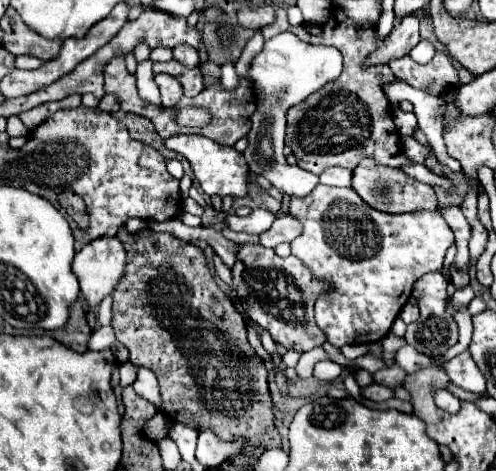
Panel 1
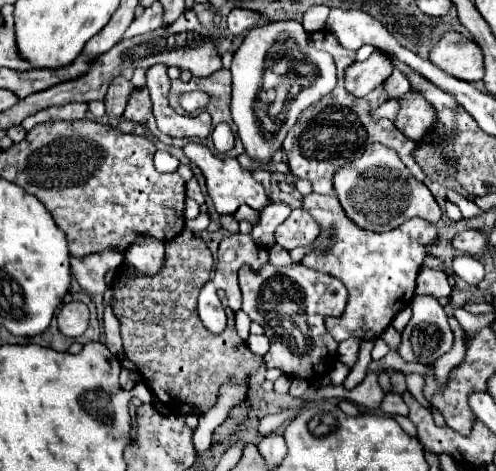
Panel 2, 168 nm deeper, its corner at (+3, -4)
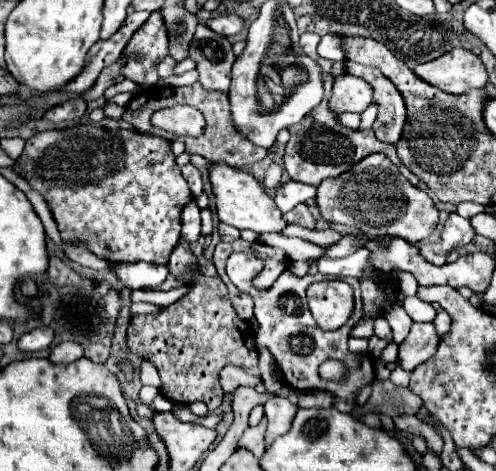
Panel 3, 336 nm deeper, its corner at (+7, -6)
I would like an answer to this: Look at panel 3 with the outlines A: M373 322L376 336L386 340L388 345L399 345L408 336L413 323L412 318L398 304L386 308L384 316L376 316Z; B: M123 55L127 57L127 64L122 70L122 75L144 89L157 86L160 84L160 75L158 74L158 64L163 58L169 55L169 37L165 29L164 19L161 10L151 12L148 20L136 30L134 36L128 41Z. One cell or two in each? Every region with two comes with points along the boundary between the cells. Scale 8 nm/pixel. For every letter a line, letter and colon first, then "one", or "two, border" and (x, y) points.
A: two, border (384, 316), (391, 329), (395, 344)
B: one

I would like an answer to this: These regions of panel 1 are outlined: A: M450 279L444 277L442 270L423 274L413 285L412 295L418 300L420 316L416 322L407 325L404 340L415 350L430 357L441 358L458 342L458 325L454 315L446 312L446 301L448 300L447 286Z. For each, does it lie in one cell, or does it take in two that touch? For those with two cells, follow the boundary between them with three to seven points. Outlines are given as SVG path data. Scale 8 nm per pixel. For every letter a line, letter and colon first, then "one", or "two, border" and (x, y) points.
A: one

